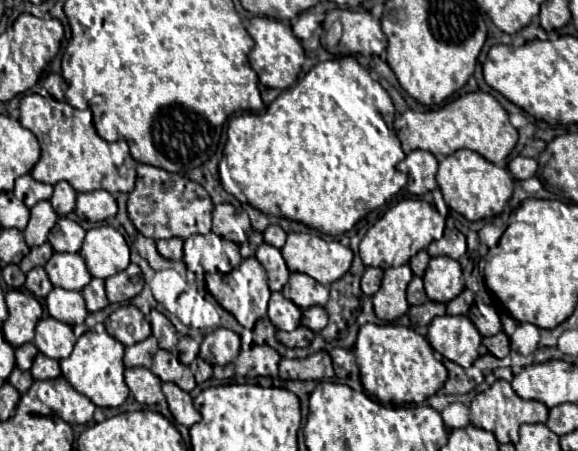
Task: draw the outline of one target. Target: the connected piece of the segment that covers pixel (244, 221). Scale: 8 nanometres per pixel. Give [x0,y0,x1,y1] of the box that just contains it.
[212,203,250,245]

